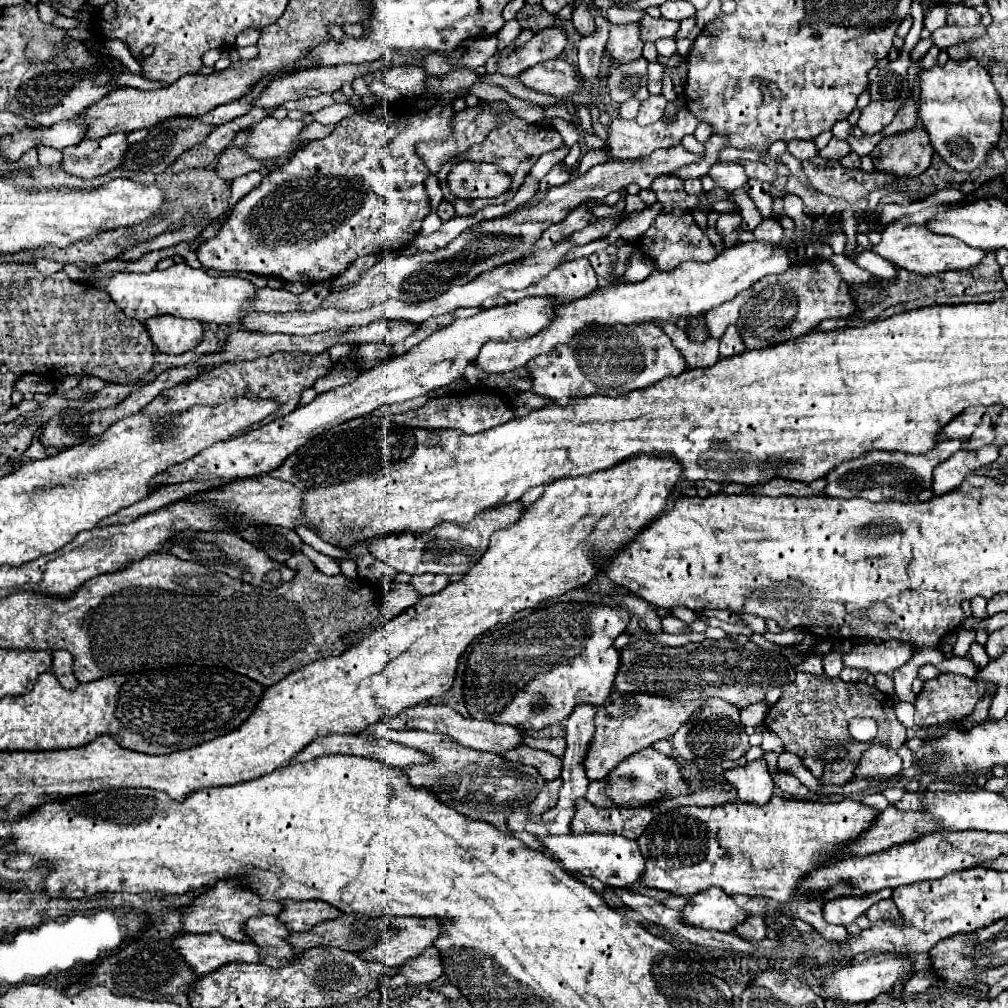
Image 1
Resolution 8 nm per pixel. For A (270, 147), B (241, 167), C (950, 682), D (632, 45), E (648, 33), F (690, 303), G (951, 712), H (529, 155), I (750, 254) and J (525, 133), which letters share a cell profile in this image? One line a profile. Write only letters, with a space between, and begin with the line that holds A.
A
B
C G
D
E
F I
H J

